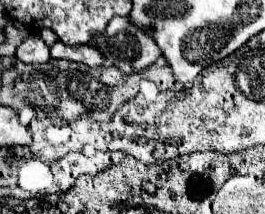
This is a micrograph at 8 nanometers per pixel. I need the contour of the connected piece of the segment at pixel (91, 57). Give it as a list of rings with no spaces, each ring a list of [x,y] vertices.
[[[55,42],[51,46],[51,58],[63,58],[63,60],[71,60],[71,62],[79,62],[85,64],[89,68],[101,68],[105,66],[105,58],[103,54],[97,50],[97,46],[63,46],[63,42]]]

